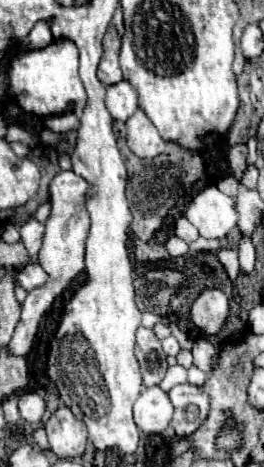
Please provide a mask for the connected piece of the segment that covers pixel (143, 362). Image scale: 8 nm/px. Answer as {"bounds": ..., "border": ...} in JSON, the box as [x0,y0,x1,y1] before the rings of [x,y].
{"bounds":[136,327,166,387],"border":[[[140,327],[136,333],[136,359],[140,363],[142,379],[146,387],[158,385],[166,373],[166,353],[162,349],[160,339],[152,329]]]}

